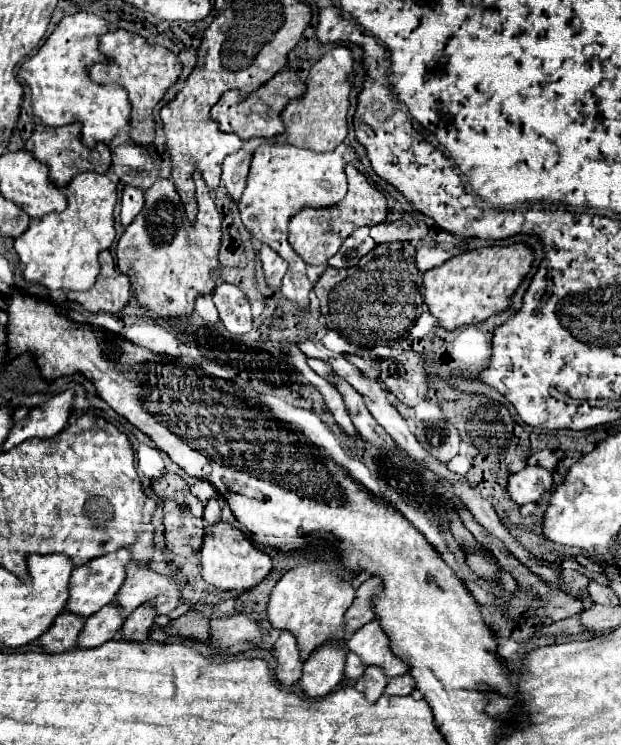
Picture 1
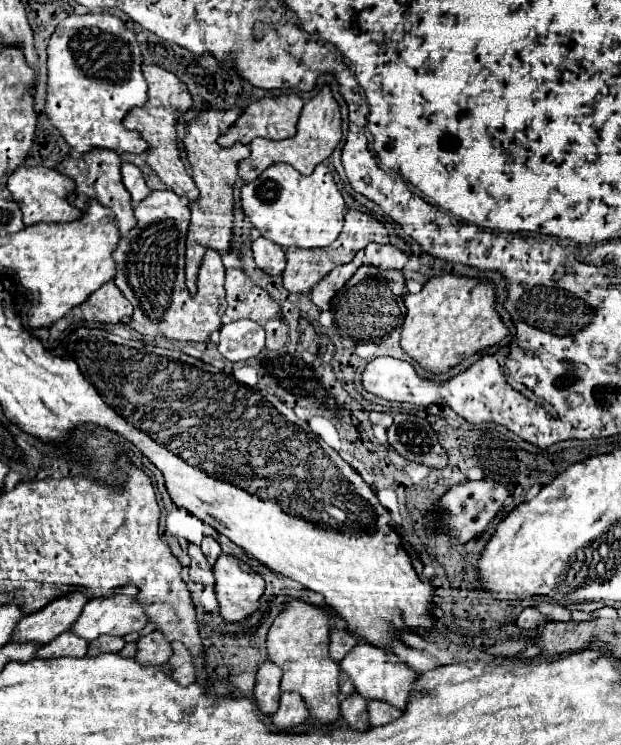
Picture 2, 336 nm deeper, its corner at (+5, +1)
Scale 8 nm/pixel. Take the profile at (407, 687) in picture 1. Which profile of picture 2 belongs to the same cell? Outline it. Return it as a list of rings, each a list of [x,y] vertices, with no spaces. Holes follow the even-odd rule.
[[[368,701],[368,709],[366,711],[368,711],[372,727],[388,725],[390,721],[396,721],[402,715],[396,707],[392,707],[392,705],[384,703],[384,701]]]

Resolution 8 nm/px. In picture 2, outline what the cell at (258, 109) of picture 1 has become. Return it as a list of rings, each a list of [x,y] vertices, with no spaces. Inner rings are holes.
[[[294,93],[282,95],[282,97],[278,97],[278,99],[270,99],[270,97],[260,99],[260,101],[256,101],[256,103],[250,105],[250,111],[246,109],[246,111],[240,115],[240,119],[236,121],[236,125],[230,127],[230,131],[228,131],[226,135],[220,137],[220,145],[222,145],[222,147],[232,147],[234,143],[250,145],[250,141],[256,139],[256,137],[274,139],[274,141],[294,137],[294,133],[296,133],[296,121],[298,121],[298,115],[300,115],[302,105],[304,105],[304,101],[302,101],[298,95],[294,95]]]

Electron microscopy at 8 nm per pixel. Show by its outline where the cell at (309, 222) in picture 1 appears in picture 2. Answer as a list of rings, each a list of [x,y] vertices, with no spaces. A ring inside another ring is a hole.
[[[348,211],[344,229],[330,247],[326,247],[326,249],[296,249],[296,247],[290,247],[286,251],[288,265],[282,271],[282,285],[290,293],[310,293],[310,289],[314,289],[314,285],[318,285],[318,281],[322,281],[322,277],[326,277],[326,273],[330,273],[334,267],[338,267],[342,263],[350,263],[360,249],[366,249],[368,243],[386,245],[388,243],[386,227],[366,213]]]

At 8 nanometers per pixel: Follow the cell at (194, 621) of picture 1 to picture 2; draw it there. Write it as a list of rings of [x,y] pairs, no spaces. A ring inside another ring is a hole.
[[[154,631],[146,637],[140,637],[136,643],[136,661],[142,661],[144,665],[164,665],[172,655],[170,643],[162,637],[162,633]]]

